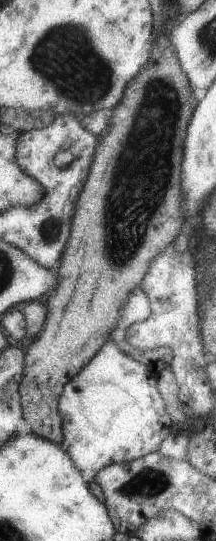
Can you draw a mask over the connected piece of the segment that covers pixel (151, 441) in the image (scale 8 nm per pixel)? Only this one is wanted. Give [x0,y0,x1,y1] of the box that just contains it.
[60,338,179,473]

